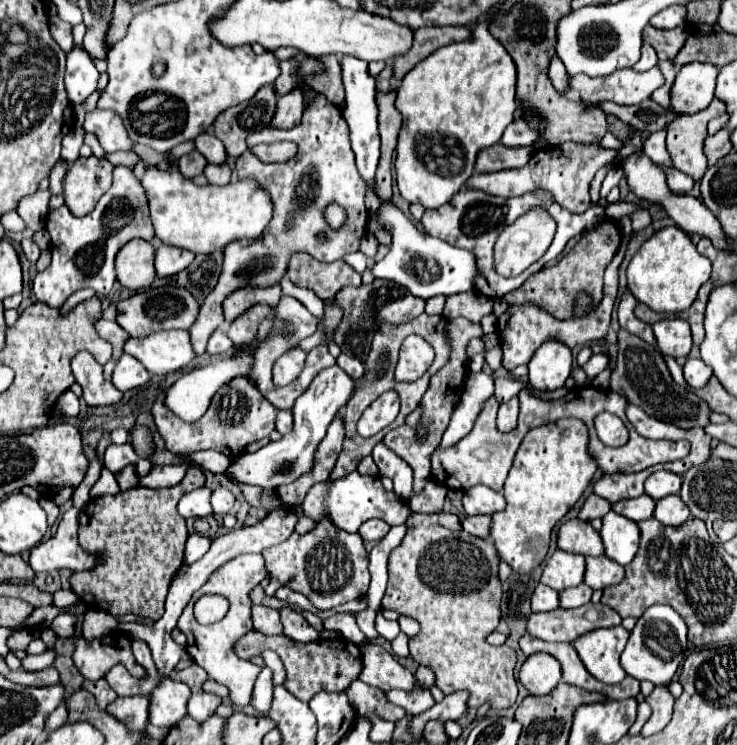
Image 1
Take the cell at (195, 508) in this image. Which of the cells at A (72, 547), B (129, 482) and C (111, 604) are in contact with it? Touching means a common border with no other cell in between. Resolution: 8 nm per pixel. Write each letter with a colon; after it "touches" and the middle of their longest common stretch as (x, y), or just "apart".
A: apart
B: apart
C: touches (181, 497)

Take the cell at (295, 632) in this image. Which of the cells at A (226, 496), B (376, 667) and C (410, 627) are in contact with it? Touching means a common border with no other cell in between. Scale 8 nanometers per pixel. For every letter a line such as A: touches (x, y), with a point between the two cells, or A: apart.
A: apart
B: apart
C: apart

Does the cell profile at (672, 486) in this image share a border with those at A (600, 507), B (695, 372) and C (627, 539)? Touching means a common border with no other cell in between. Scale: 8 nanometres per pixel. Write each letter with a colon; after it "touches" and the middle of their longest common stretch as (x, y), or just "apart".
A: apart
B: apart
C: apart

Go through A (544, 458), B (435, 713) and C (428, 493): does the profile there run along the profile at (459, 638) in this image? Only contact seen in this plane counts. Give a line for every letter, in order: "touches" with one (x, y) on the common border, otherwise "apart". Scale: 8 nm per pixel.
A: touches (495, 549)
B: touches (465, 696)
C: touches (426, 513)

